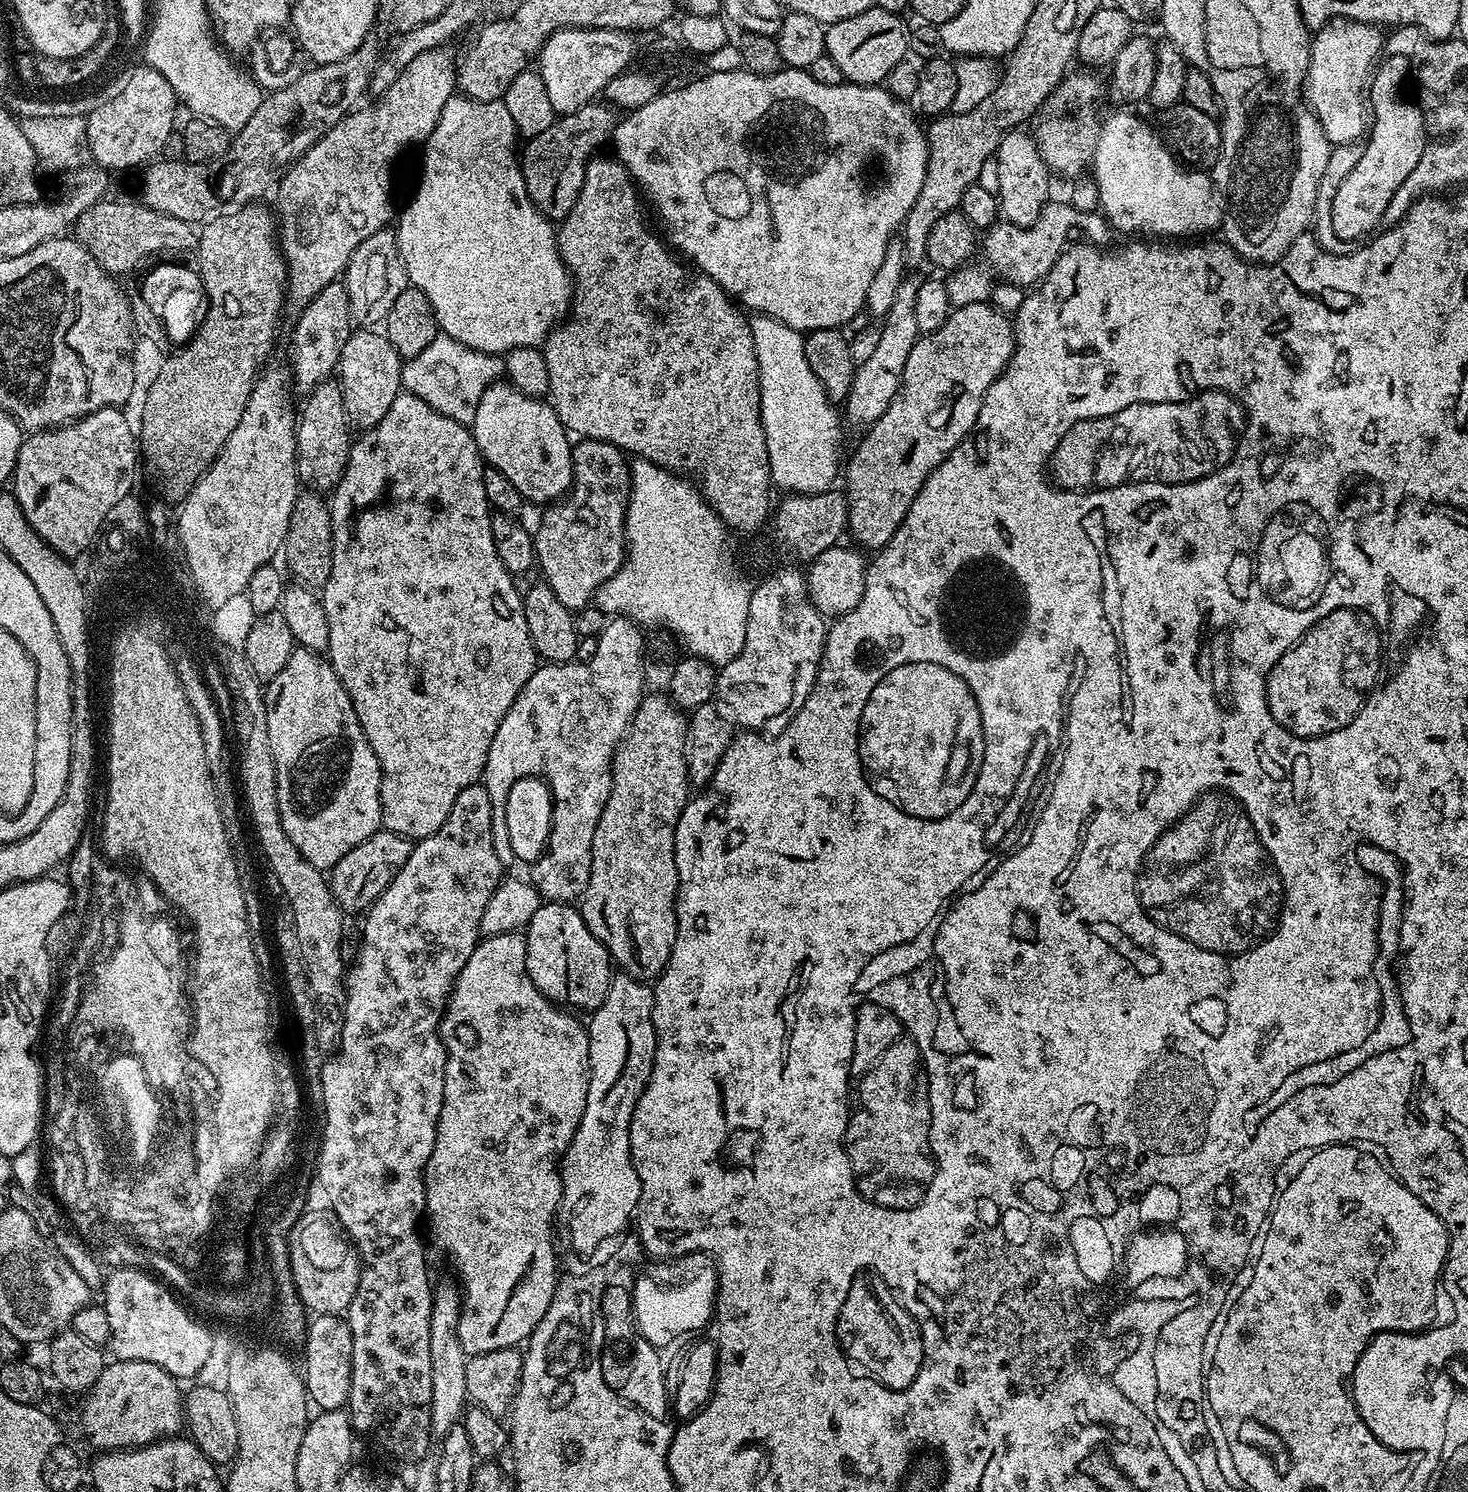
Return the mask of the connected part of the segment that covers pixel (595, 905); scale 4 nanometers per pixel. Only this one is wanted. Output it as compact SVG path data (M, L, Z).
M645 695L640 701L638 710L634 714L632 724L628 727L628 733L624 739L620 741L616 748L616 753L612 759L612 785L610 786L610 794L604 803L602 810L602 818L598 818L598 830L594 830L594 846L592 847L592 869L590 870L590 882L586 886L582 899L579 901L578 907L582 914L586 926L590 930L590 934L594 934L594 938L598 938L598 942L604 944L604 949L608 951L609 957L617 969L625 976L633 976L635 980L645 982L655 981L663 976L664 968L672 958L674 950L674 942L676 941L676 891L680 887L678 882L678 849L674 846L674 838L676 837L678 826L678 818L682 814L682 810L688 805L690 799L690 783L688 779L687 764L687 730L689 717L685 715L680 708L672 702L667 695L652 696Z

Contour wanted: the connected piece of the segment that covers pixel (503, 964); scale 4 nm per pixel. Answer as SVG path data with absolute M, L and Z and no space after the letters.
M507 932L506 934L498 934L497 936L485 936L481 939L480 943L477 944L474 954L470 954L466 966L462 966L456 983L452 985L452 995L448 997L448 1006L444 1009L444 1016L440 1020L440 1036L444 1039L444 1049L446 1050L444 1105L442 1106L442 1114L440 1115L438 1130L436 1131L436 1145L430 1154L428 1167L424 1174L424 1207L426 1209L427 1223L432 1223L432 1232L436 1235L437 1242L444 1247L445 1254L452 1259L452 1264L456 1267L457 1274L460 1275L461 1281L459 1280L459 1283L462 1285L462 1303L460 1306L460 1317L458 1318L458 1342L462 1342L462 1350L469 1357L477 1356L478 1354L486 1354L490 1350L502 1350L503 1348L515 1348L523 1345L538 1326L538 1322L542 1322L542 1318L546 1314L550 1302L558 1295L556 1248L552 1245L551 1220L555 1218L556 1211L562 1208L560 1159L564 1157L565 1150L568 1149L570 1142L574 1138L574 1130L578 1130L578 1122L582 1122L582 1114L586 1110L586 1094L588 1093L588 1030L583 1019L580 1021L578 1017L571 1016L571 1014L576 1015L569 1011L567 1007L557 1004L556 1001L548 1000L542 994L542 990L538 990L538 986L534 984L530 978L530 974L526 970L526 942L524 941L524 936L521 935L520 932Z

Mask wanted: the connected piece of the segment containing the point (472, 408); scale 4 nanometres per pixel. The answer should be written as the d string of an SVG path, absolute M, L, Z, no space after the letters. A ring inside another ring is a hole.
M438 334L422 354L405 359L400 369L403 391L413 392L422 402L434 406L438 414L469 426L478 414L478 401L484 391L503 376L503 355L479 352L443 334Z

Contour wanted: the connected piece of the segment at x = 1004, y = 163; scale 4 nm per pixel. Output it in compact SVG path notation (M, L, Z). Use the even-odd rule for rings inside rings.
M1013 130L1002 138L1002 142L996 148L994 157L997 172L997 184L995 191L998 193L998 212L1009 224L1018 227L1030 227L1036 222L1046 203L1050 200L1048 195L1048 176L1050 169L1047 162L1042 158L1042 154L1036 145L1035 135L1024 133L1024 130Z

